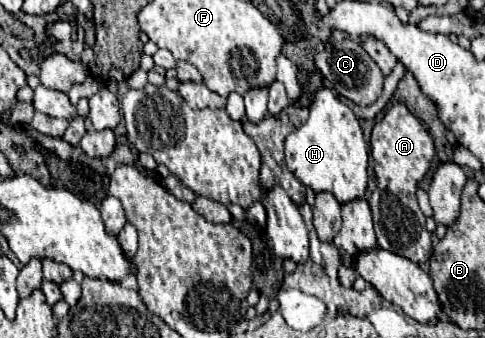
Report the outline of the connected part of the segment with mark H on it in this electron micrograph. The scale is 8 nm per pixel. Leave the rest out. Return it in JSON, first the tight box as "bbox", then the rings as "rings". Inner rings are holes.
{"bbox":[285,88,369,204],"rings":[[[329,88],[315,94],[307,122],[297,128],[285,142],[285,162],[295,178],[315,194],[329,192],[339,204],[365,196],[369,178],[369,152],[359,120]]]}

